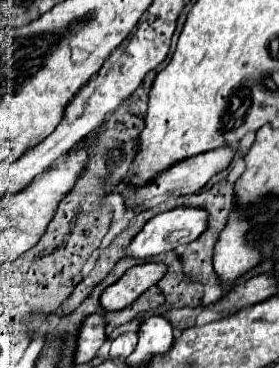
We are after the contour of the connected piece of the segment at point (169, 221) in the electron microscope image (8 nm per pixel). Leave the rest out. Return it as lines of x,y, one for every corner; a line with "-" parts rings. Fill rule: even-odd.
179,207
155,215
145,227
131,239
125,249
125,257
147,259
179,245
195,241
207,227
207,213
195,207

